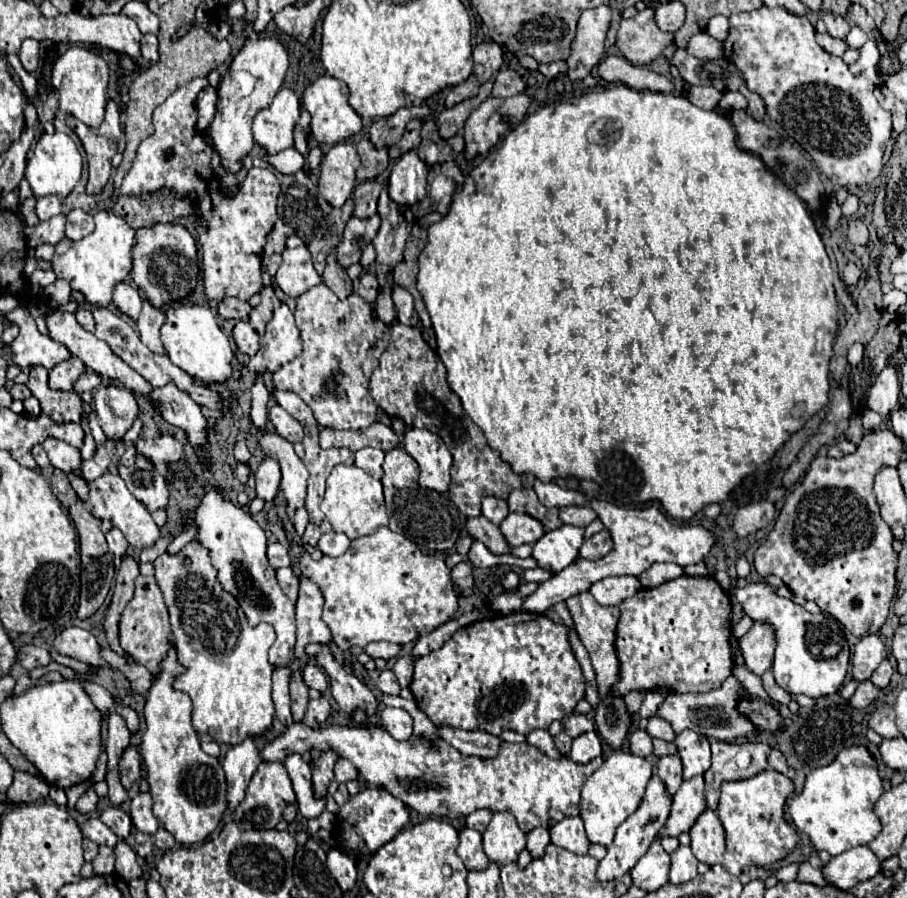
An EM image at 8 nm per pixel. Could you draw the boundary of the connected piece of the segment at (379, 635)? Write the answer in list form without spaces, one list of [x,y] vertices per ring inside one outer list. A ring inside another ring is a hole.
[[[385,526],[371,536],[353,540],[349,550],[337,558],[323,556],[319,562],[313,562],[305,552],[299,568],[303,576],[321,588],[325,598],[323,622],[343,652],[381,640],[405,646],[421,634],[443,626],[459,608],[459,594],[445,562],[433,555],[423,555],[411,540]]]

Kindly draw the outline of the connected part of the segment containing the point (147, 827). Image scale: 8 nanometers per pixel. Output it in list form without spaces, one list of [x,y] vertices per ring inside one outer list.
[[[143,792],[131,800],[131,812],[129,812],[135,828],[141,832],[147,832],[147,834],[155,834],[159,828],[159,820],[153,816],[151,806],[153,806],[151,794]]]

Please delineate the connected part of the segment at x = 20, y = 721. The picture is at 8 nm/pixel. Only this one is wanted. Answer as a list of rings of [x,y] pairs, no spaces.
[[[83,680],[33,684],[21,696],[1,704],[1,726],[7,738],[57,788],[89,780],[101,756],[101,712],[95,708]]]

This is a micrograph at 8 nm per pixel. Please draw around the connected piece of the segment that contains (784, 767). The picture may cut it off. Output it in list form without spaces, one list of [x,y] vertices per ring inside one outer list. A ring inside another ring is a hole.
[[[772,749],[769,757],[768,763],[771,768],[775,768],[775,770],[779,770],[781,774],[787,775],[789,772],[789,766],[785,760],[783,760],[783,754],[776,749]]]

